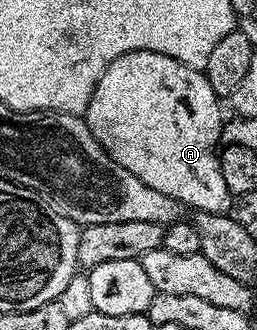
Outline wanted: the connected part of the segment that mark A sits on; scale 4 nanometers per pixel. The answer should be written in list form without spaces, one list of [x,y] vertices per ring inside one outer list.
[[[139,50],[115,58],[115,62],[103,70],[103,78],[99,78],[91,94],[83,119],[103,150],[107,150],[123,170],[131,170],[139,182],[147,182],[151,190],[159,190],[159,194],[175,198],[186,209],[225,214],[235,203],[235,197],[227,190],[227,182],[223,182],[221,173],[221,104],[202,69],[183,66],[183,62],[167,58],[167,54]]]

